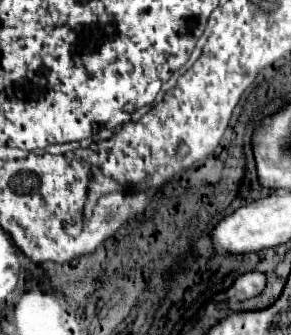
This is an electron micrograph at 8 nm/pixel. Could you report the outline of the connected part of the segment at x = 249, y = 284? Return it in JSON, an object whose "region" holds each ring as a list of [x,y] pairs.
{"region":[[[251,271],[251,273],[245,273],[245,275],[239,275],[233,285],[227,289],[227,295],[229,297],[235,297],[239,301],[245,301],[245,299],[251,299],[255,295],[259,295],[265,287],[265,281],[267,277],[263,273],[257,273],[257,271]]]}

